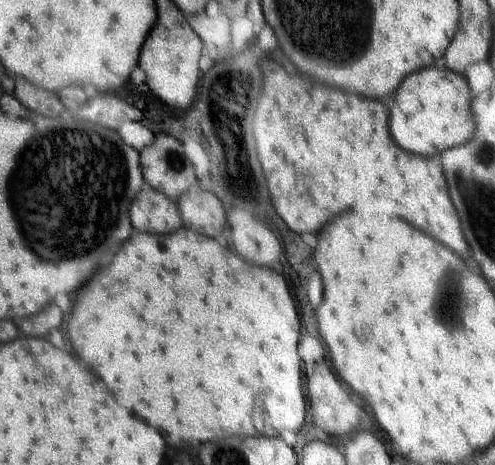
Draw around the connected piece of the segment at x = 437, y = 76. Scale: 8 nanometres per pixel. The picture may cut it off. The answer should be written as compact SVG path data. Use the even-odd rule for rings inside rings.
M424 68L410 74L394 94L394 106L388 118L388 130L392 140L406 152L434 158L442 150L462 146L476 132L470 106L469 85L464 76L450 70Z

